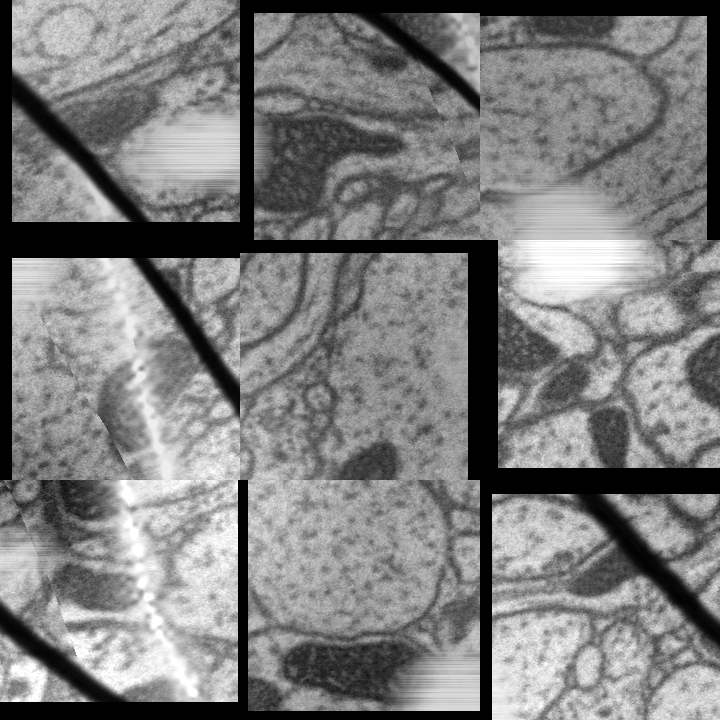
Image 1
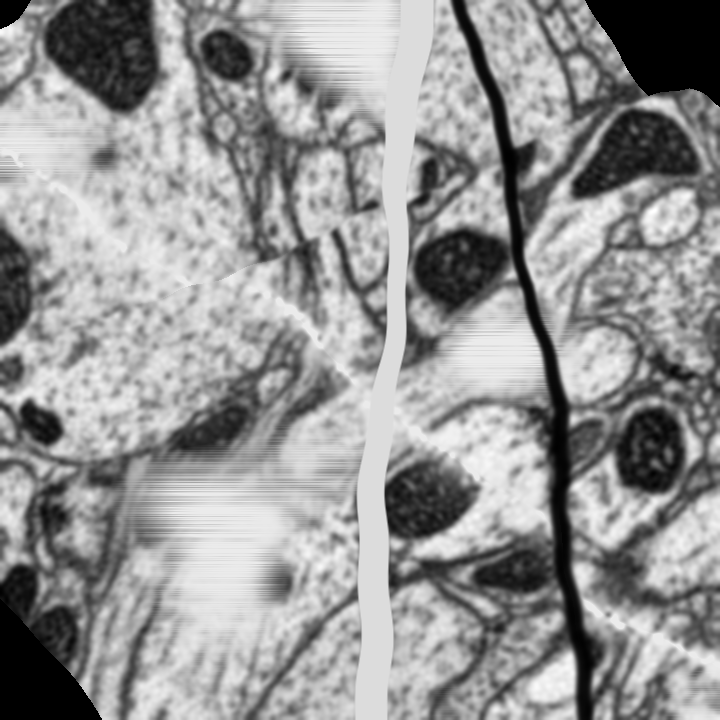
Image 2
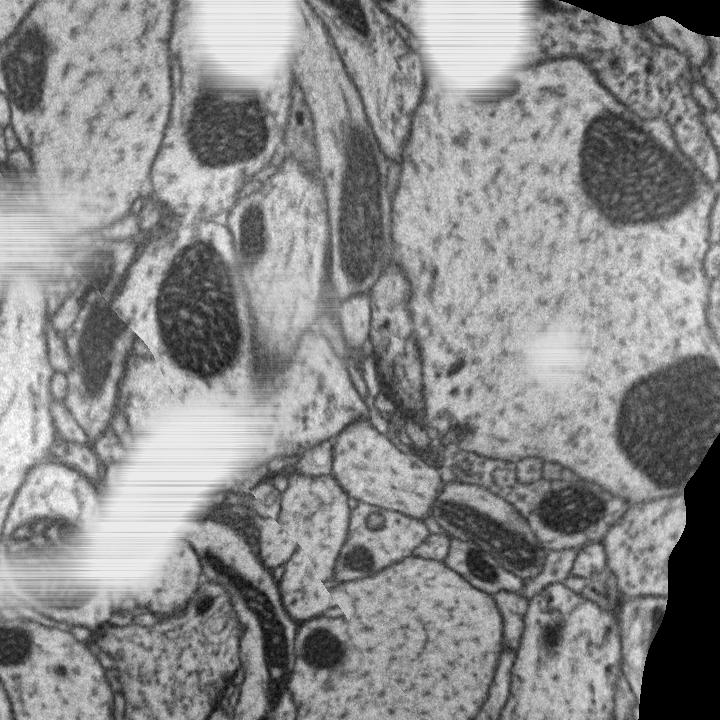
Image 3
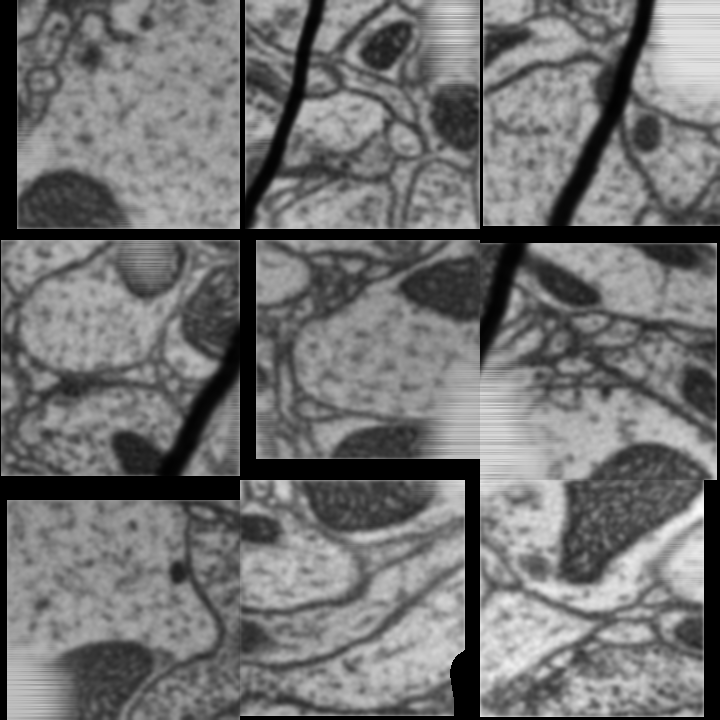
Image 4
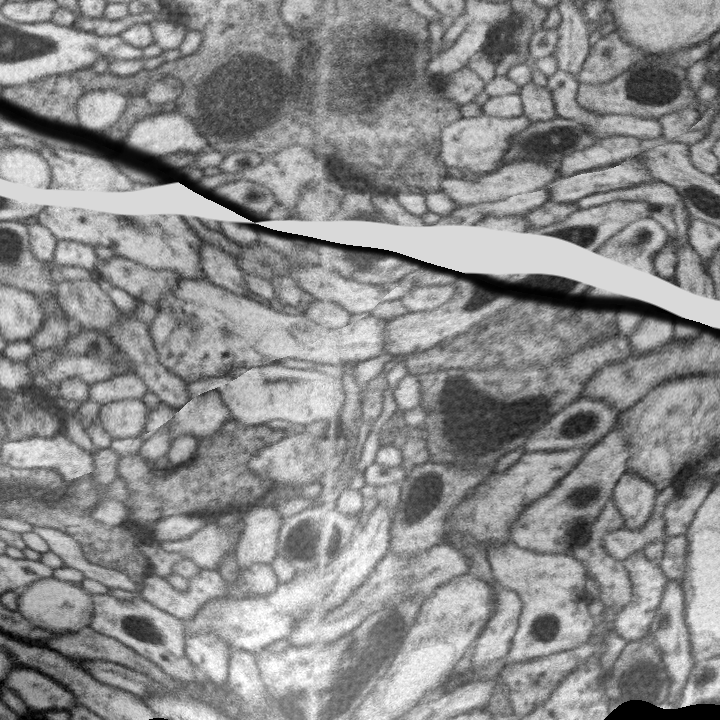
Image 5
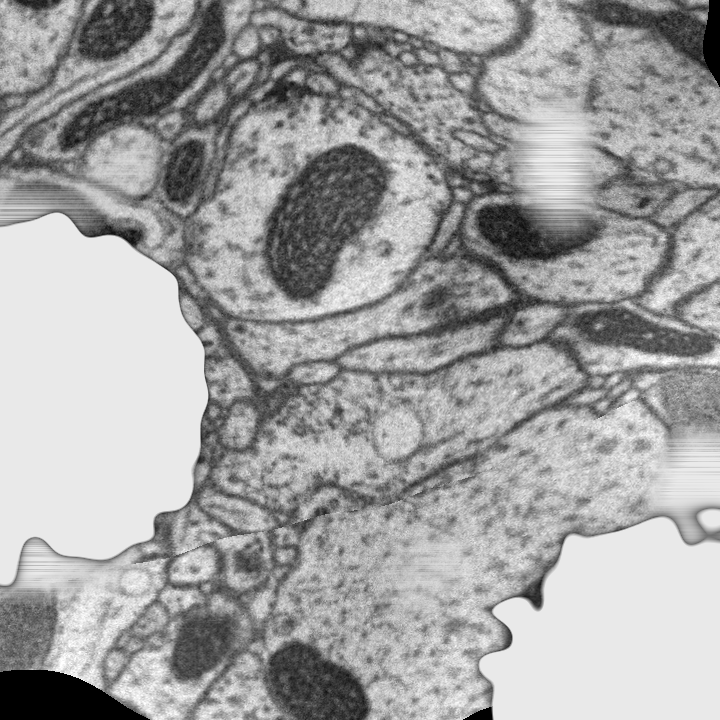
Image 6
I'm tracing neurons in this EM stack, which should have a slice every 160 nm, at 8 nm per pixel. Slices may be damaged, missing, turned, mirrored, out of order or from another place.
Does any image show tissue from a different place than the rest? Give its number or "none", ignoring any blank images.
5

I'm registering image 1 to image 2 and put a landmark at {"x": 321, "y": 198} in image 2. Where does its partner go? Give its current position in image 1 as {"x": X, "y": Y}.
{"x": 275, "y": 284}

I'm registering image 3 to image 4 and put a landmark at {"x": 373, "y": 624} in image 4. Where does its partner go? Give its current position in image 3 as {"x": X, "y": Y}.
{"x": 350, "y": 99}

